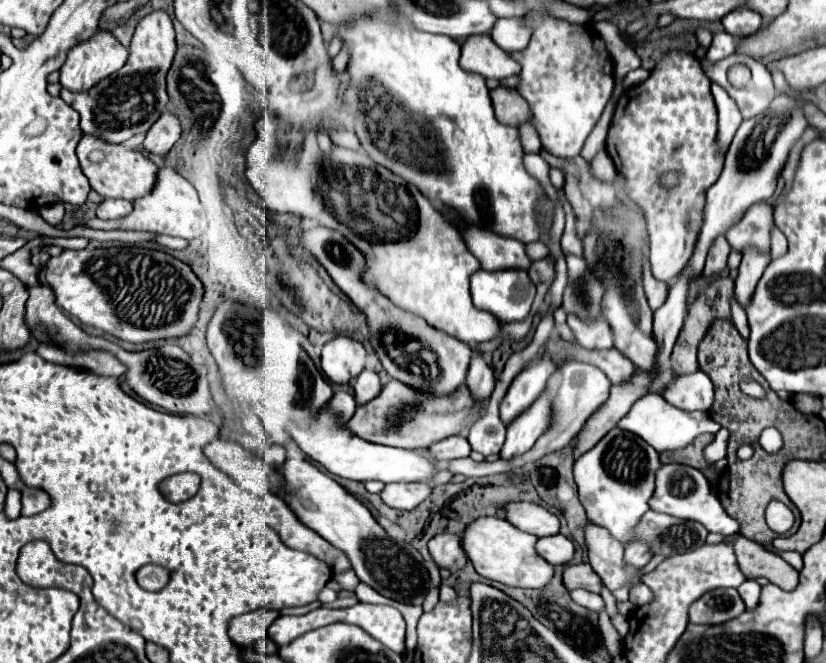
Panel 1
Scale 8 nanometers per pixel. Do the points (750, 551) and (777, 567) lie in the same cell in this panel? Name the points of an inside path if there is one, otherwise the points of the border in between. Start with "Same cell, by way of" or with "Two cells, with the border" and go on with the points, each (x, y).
Same cell, by way of (751, 549)

